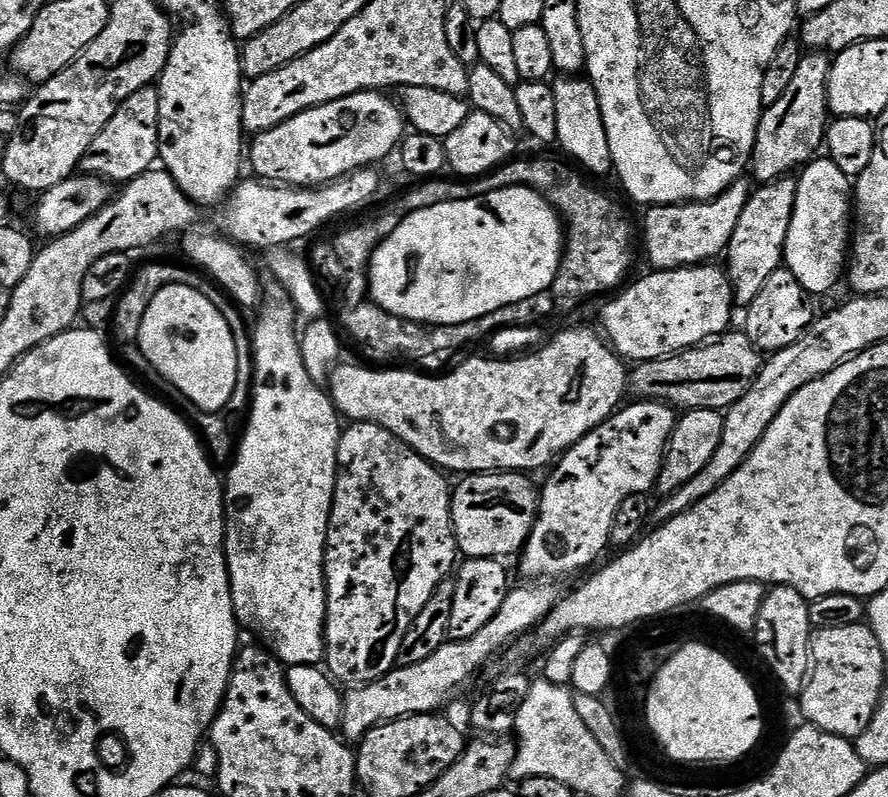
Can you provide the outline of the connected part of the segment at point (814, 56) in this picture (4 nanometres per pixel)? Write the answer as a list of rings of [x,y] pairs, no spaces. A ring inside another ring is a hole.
[[[809,51],[802,62],[798,62],[798,70],[786,94],[763,109],[750,161],[751,175],[757,181],[783,180],[792,171],[803,169],[819,153],[816,151],[825,147],[830,123],[828,75],[831,70],[832,60],[827,55]]]

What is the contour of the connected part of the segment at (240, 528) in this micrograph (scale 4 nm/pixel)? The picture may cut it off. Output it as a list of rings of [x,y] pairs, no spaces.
[[[269,282],[263,285],[262,296],[266,303],[259,309],[256,328],[254,324],[250,332],[254,365],[252,417],[244,441],[235,449],[224,484],[224,560],[228,563],[236,623],[249,624],[264,639],[263,647],[278,657],[281,664],[319,665],[324,660],[326,618],[324,551],[336,489],[336,451],[342,420],[331,395],[312,380],[303,364],[301,341],[295,332],[298,313],[288,299],[288,292],[281,284]]]

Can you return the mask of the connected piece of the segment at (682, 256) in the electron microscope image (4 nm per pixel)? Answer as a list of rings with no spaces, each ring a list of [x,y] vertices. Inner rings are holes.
[[[741,178],[712,200],[649,207],[644,216],[644,252],[653,264],[651,267],[665,272],[675,268],[693,268],[696,264],[715,261],[715,256],[723,257],[727,253],[730,238],[734,238],[734,230],[738,230],[742,210],[746,210],[746,202],[750,202],[753,191],[753,181]]]

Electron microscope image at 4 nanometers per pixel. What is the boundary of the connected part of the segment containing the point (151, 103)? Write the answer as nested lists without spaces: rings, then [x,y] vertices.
[[[149,86],[130,94],[122,106],[106,122],[102,134],[94,138],[84,156],[82,168],[89,176],[98,176],[109,182],[127,182],[138,178],[157,163],[160,155],[160,93]]]

